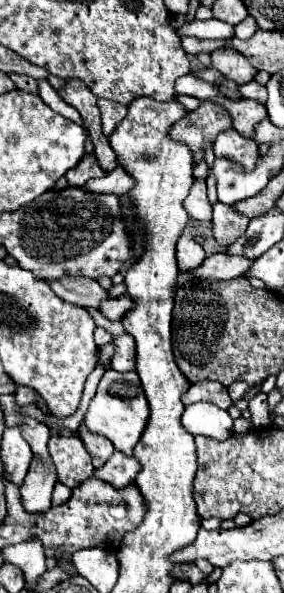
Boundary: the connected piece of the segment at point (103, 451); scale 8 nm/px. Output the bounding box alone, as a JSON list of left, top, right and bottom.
[79,423,113,467]

